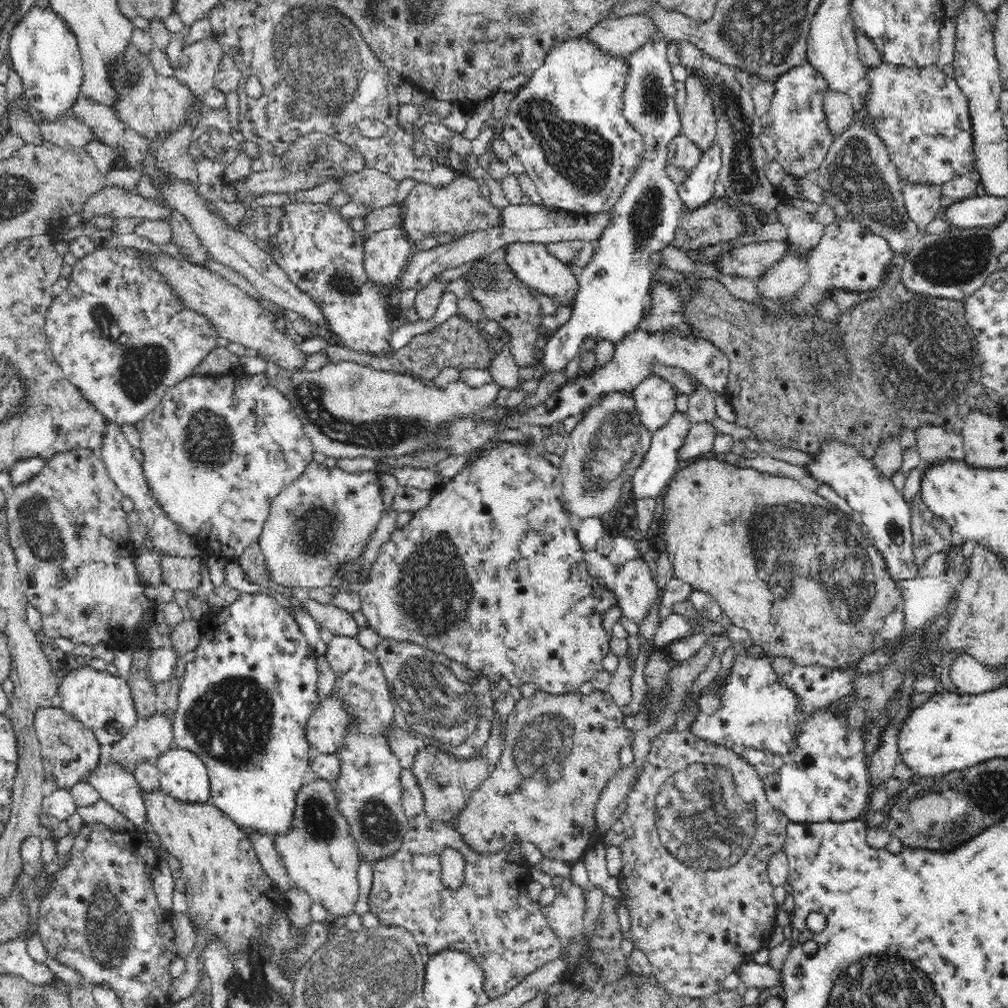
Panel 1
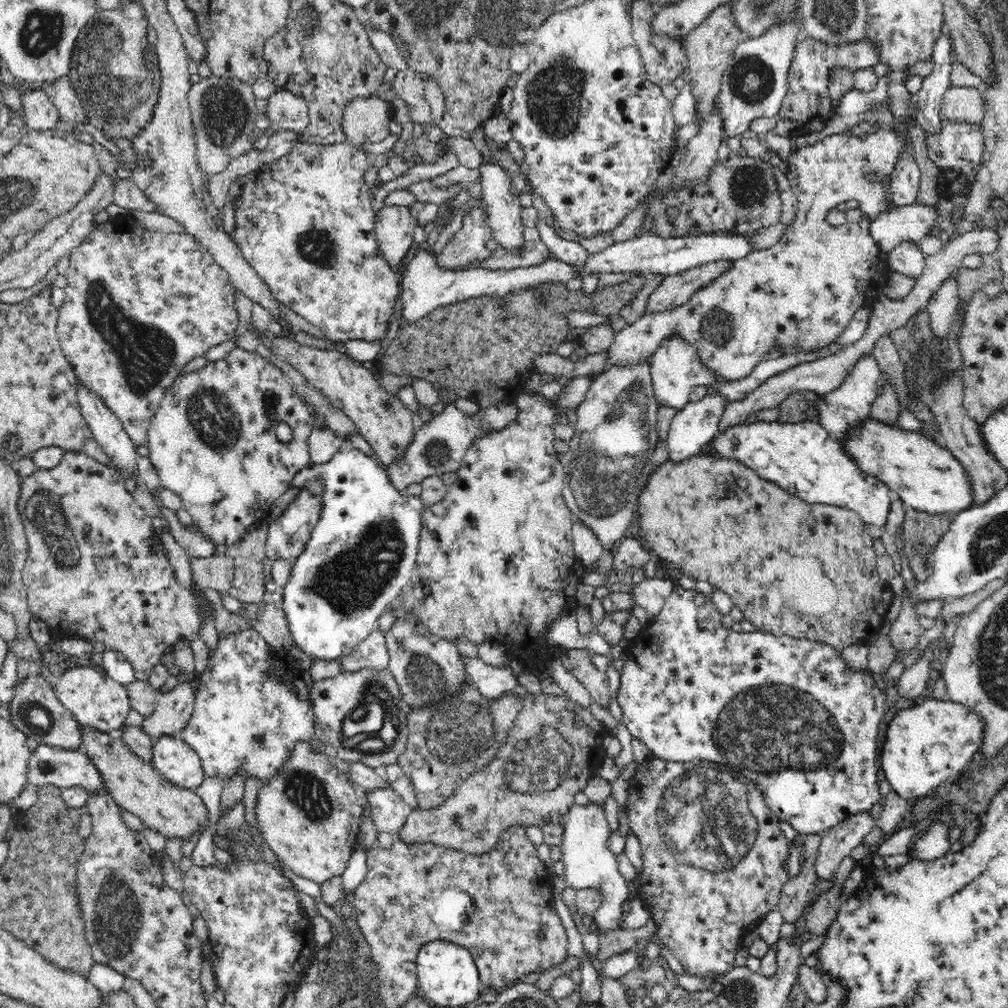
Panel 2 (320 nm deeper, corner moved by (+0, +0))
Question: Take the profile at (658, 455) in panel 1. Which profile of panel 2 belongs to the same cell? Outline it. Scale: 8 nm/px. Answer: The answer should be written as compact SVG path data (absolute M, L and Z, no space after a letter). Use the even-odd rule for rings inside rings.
M708 392L701 400L690 401L681 408L670 423L666 438L668 461L676 464L695 457L706 444L710 443L718 433L718 424L722 421L726 403L726 398L720 393Z

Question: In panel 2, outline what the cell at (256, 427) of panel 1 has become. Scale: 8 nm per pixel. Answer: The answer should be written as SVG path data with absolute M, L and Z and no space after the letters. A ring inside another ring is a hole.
M240 347L234 348L224 358L216 361L210 361L203 368L198 369L185 375L178 376L173 382L173 385L167 390L162 401L160 401L159 408L154 414L152 420L150 420L150 426L148 426L148 440L147 447L149 454L147 455L153 464L155 472L159 476L160 486L174 491L182 501L183 509L188 511L188 514L192 516L193 528L196 528L197 532L204 534L208 537L208 540L214 544L227 544L233 545L240 540L240 537L247 532L249 526L252 526L255 522L258 522L260 518L268 515L270 509L276 502L279 496L282 496L288 488L293 485L294 477L302 469L307 469L311 464L310 446L308 446L308 440L312 430L315 428L313 424L312 413L310 413L310 407L300 400L300 396L297 396L296 387L275 364L264 356L261 356L257 351L249 352ZM266 410L274 410L277 416L277 420L280 422L286 422L292 429L293 438L287 443L283 443L276 437L272 422L269 422L265 418Z

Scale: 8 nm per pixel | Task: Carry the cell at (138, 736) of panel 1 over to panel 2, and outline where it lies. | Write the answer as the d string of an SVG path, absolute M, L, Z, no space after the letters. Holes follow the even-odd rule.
M183 678L178 686L160 694L155 710L141 725L144 732L154 740L162 736L179 737L193 713L194 690L196 686L192 678Z

